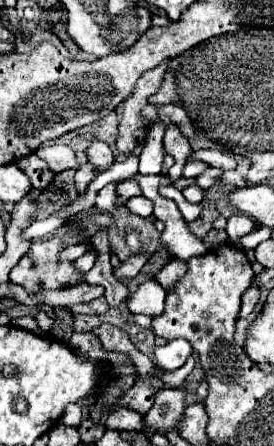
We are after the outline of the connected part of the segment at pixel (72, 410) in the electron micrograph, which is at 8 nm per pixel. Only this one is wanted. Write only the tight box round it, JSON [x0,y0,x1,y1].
[62,405,82,429]

